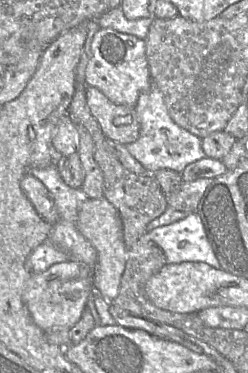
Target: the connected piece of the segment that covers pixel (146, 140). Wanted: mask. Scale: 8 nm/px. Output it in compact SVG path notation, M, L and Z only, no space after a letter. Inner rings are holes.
M155 85L139 96L135 109L140 123L140 135L135 142L126 144L126 148L146 172L154 174L159 169L171 169L181 173L188 164L206 157L202 139L171 119L163 95Z

